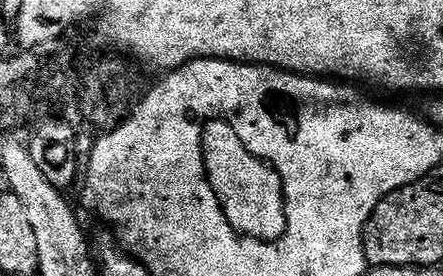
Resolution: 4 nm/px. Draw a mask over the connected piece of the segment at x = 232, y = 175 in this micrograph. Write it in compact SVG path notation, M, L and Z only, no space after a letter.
M214 117L202 128L202 151L206 154L206 176L209 177L221 192L221 197L226 201L233 201L236 197L230 191L230 185L242 183L242 193L252 193L252 201L278 201L288 203L288 195L284 190L284 179L277 170L271 167L265 159L259 159L244 145L239 128L226 119Z

